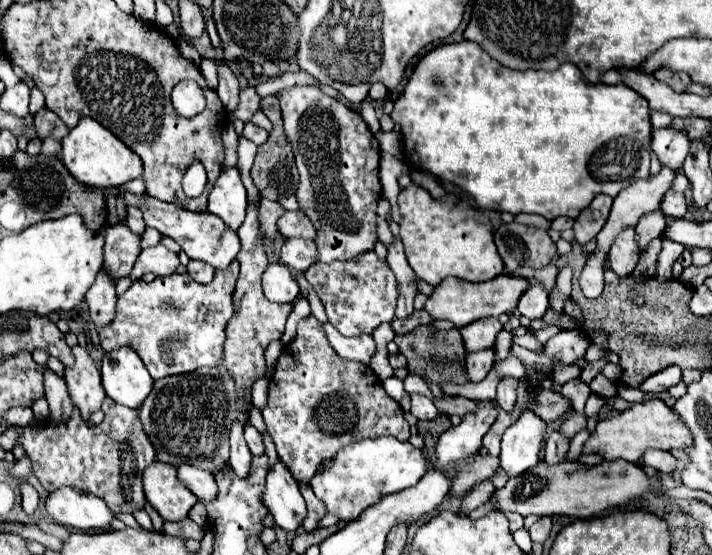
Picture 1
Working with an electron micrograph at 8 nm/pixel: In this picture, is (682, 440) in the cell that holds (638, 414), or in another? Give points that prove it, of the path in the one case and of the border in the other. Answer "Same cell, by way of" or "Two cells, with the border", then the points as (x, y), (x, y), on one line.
Same cell, by way of (660, 429)

